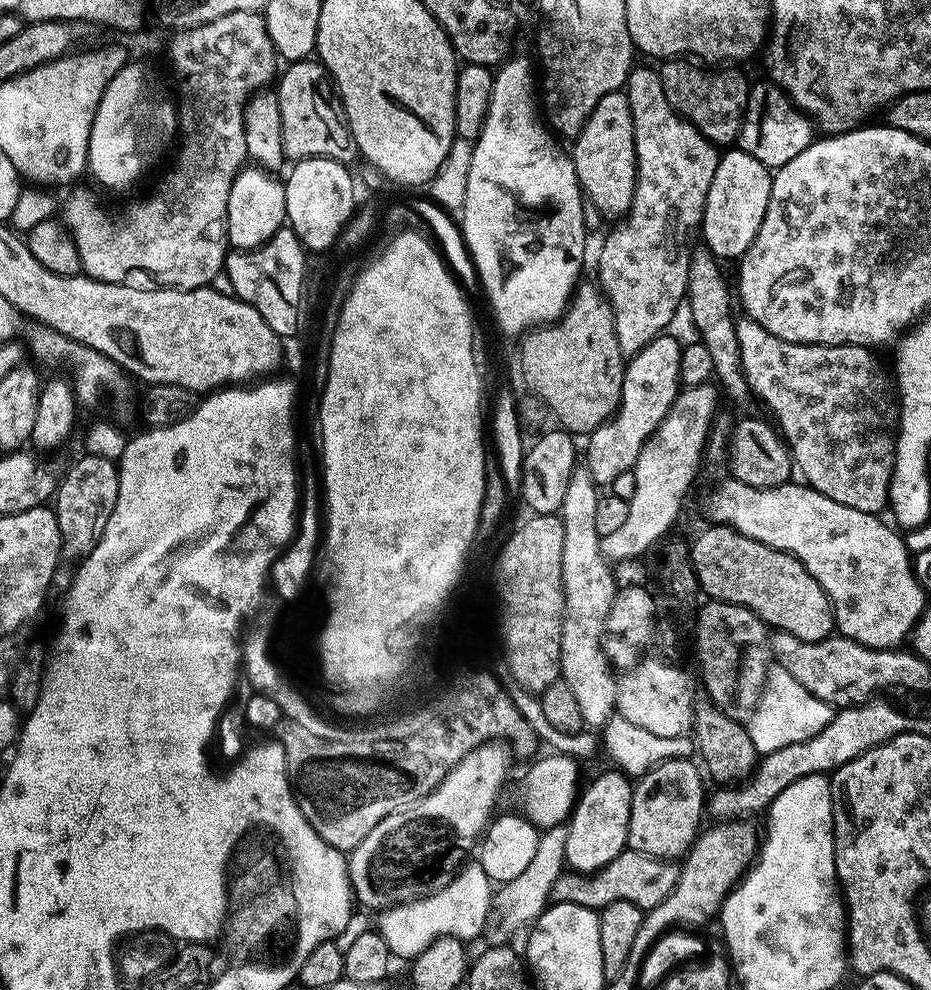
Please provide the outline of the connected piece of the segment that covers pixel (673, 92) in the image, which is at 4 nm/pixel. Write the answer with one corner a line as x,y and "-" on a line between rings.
668,58
661,64
664,65
659,65
658,71
662,82
662,90
666,90
666,98
672,109
691,122
710,143
717,146
723,146
723,144
728,144
724,146
735,145
740,134
740,127
744,121
750,80
747,80
744,76
739,76
736,72
703,72
702,69
695,68
695,66
700,66
684,58

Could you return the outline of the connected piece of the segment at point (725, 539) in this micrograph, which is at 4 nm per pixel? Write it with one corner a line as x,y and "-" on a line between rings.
712,524
696,540
692,548
690,563
696,569
696,580
700,583
700,592
708,595
713,601
721,604
737,604
755,612
769,629
789,632
794,638
802,638
806,642
827,640
837,631
836,614
828,595
818,586
818,582
808,573
806,566
793,556
784,552
775,552
762,542
754,542
754,538
746,538
738,534
738,530
728,528
724,524

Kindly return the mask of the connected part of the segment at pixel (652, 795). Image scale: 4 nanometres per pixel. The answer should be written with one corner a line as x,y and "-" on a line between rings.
692,758
667,760
639,777
632,790
627,847
659,860
679,861
695,842
702,828
700,819
706,816
703,779
697,761

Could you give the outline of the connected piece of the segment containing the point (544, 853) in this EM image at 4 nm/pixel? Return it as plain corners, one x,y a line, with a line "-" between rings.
564,824
541,831
538,850
534,850
534,858
530,861
530,866
526,866
526,870
522,870
518,878
499,885
495,889
497,891
496,916
500,921
497,922
496,933
492,936
493,945
503,945
504,936
514,935
519,928
527,929
548,907
552,900
554,882
566,868
564,851
566,850
567,832

